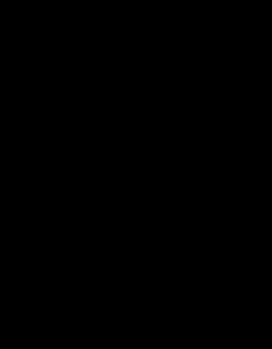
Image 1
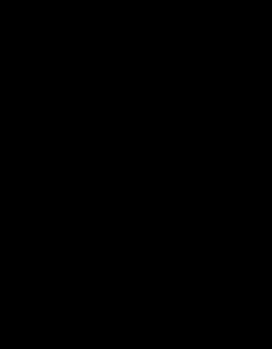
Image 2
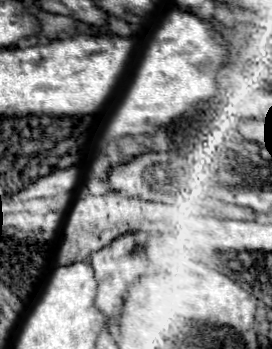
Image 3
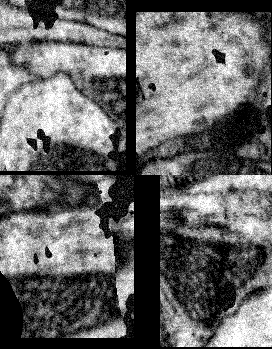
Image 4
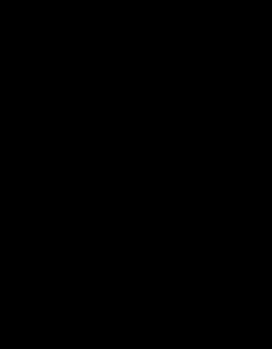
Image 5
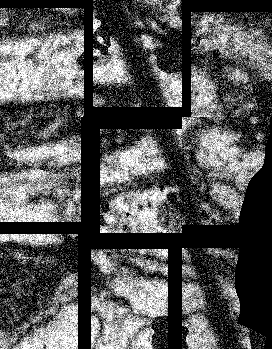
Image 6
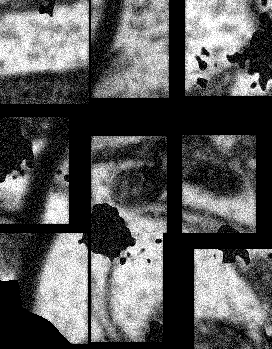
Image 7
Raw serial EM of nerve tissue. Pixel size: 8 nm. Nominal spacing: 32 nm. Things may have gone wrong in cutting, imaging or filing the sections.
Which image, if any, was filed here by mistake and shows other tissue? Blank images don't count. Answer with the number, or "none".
none

